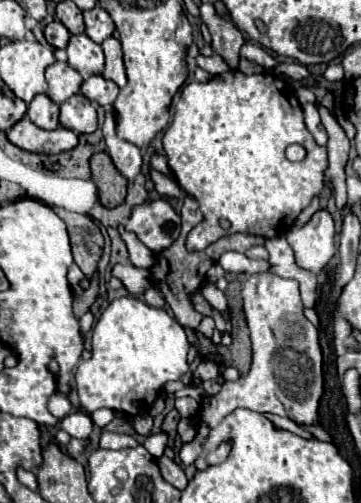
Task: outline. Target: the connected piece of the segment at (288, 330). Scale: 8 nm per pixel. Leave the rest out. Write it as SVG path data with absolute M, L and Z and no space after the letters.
M270 272L252 274L244 282L242 300L244 300L244 314L252 340L250 372L246 376L240 376L236 382L224 382L222 390L210 398L210 404L206 408L200 408L196 420L202 418L214 428L232 410L248 408L254 412L274 412L278 416L286 416L300 424L318 424L318 400L322 396L322 352L318 344L318 330L302 314L304 306L300 300L298 282L280 278Z

